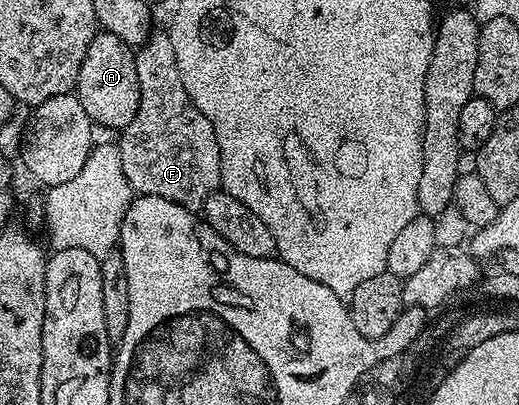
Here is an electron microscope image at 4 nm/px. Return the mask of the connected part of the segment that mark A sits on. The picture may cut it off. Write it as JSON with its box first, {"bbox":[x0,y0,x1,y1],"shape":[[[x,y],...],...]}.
{"bbox":[75,33,139,129],"shape":[[[98,33],[94,35],[91,45],[87,49],[87,57],[83,57],[83,65],[79,69],[75,94],[83,108],[87,109],[87,116],[94,123],[104,127],[123,129],[131,125],[135,113],[139,109],[139,73],[135,73],[135,51],[128,47],[119,37]]]}

